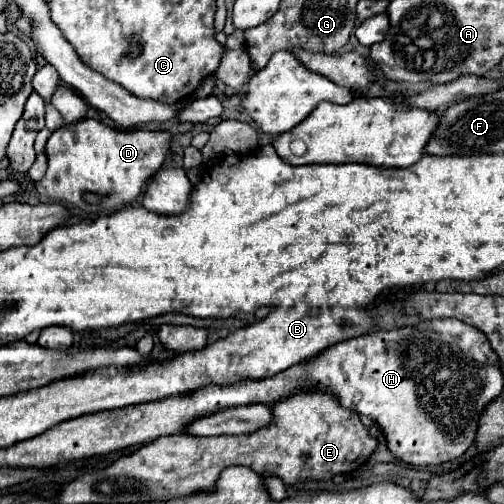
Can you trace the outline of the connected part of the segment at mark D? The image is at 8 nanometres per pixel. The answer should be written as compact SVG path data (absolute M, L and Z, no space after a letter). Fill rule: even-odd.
M80 119L56 129L46 143L48 169L36 191L52 201L70 203L88 213L114 213L130 205L158 171L158 131L120 131L96 119ZM84 191L106 195L100 205L82 201Z

